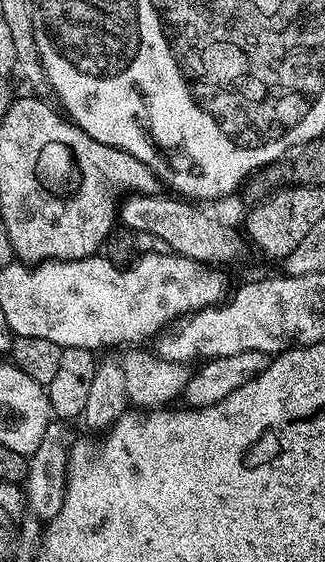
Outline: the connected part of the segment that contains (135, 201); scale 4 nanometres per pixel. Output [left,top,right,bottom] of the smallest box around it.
[120,192,244,264]

